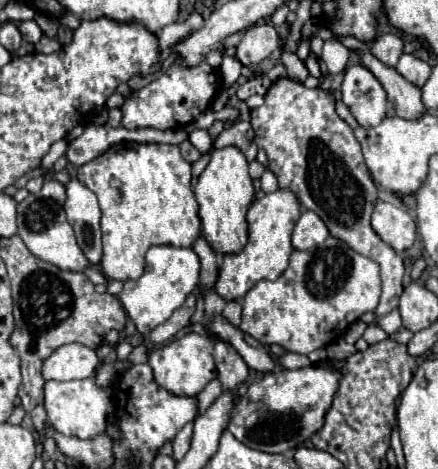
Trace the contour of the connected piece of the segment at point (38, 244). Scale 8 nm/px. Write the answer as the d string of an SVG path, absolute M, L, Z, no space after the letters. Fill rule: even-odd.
M56 178L44 180L44 186L38 194L28 194L28 198L18 204L18 236L24 240L28 250L40 260L56 264L58 268L64 270L82 272L88 266L88 260L80 252L74 238L74 230L66 220L64 200L66 200L66 186L60 184Z

